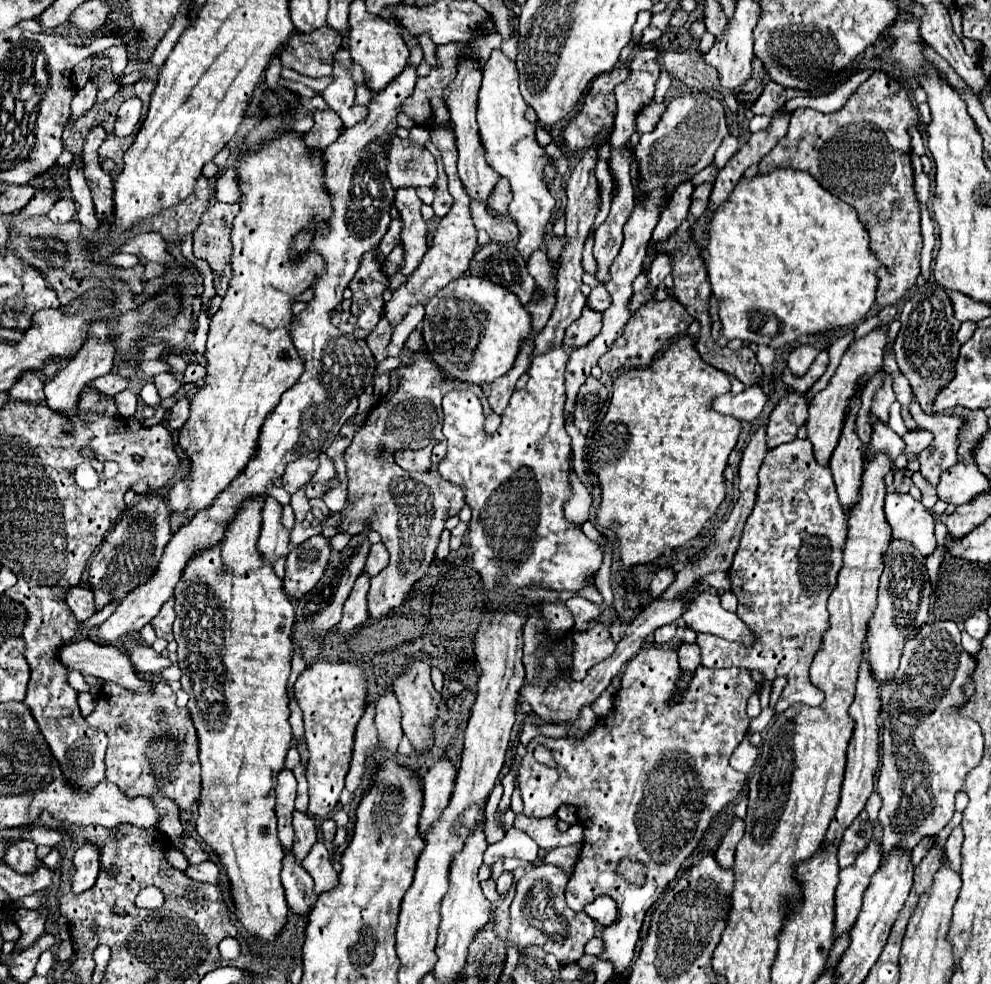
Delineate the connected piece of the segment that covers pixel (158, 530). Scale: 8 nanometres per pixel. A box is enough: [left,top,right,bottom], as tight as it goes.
[88,494,170,610]

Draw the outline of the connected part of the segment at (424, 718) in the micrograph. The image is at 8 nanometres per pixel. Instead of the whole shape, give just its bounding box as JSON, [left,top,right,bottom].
[394,658,442,752]

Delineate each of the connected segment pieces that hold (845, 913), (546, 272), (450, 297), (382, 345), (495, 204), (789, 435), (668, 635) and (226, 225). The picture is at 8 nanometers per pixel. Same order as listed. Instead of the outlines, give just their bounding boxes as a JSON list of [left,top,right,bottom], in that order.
[[834,840,880,938],[528,250,554,292],[422,276,530,384],[366,318,394,362],[488,178,512,216],[768,392,808,450],[654,624,678,646],[194,202,240,296]]

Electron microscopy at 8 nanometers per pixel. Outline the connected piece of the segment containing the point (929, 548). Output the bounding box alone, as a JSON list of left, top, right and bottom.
[884,494,936,556]

